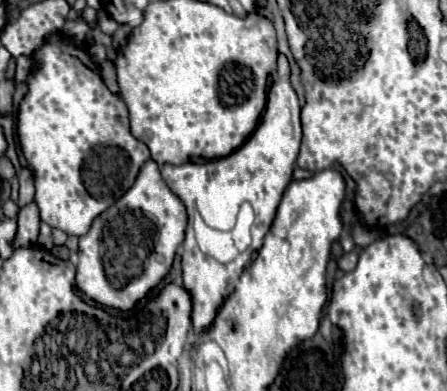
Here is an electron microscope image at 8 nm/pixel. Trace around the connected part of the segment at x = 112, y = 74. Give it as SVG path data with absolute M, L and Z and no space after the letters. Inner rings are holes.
M110 60L102 62L102 64L100 64L100 74L102 74L106 86L108 86L114 94L118 94L118 82L116 82L116 70L114 70L113 62L110 62Z

